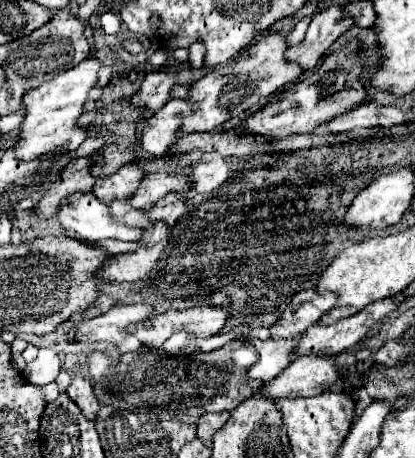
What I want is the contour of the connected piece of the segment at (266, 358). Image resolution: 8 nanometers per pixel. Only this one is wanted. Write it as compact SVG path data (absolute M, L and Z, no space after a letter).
M251 336L239 338L241 342L249 342L249 344L255 342L255 346L257 346L259 360L249 368L247 376L251 380L263 380L263 382L275 378L279 372L283 372L289 366L291 352L293 352L293 348L295 348L295 344L297 344L299 338L301 336L295 336L291 340L271 340L269 338L265 342L253 340Z

